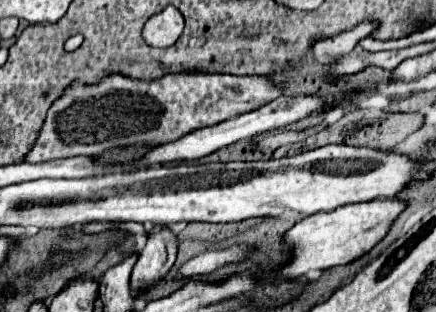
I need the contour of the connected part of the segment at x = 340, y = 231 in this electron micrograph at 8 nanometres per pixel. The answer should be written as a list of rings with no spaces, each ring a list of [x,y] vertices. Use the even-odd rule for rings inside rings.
[[[374,200],[362,204],[340,206],[332,212],[318,212],[300,220],[284,234],[284,242],[292,246],[294,258],[280,270],[282,276],[296,278],[314,270],[328,270],[332,266],[350,264],[370,252],[390,230],[394,220],[404,212],[406,204],[400,200]]]

